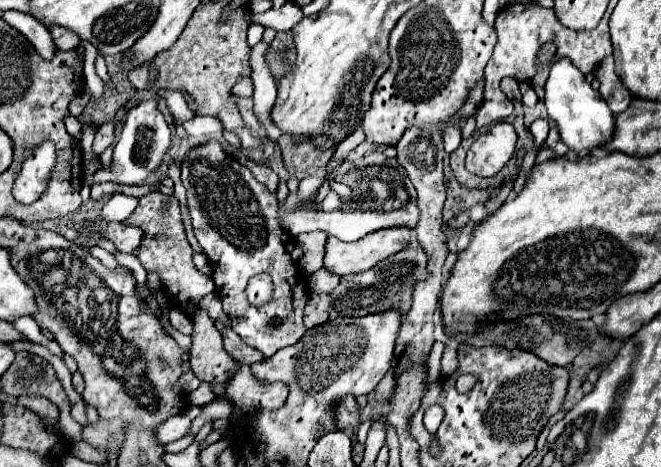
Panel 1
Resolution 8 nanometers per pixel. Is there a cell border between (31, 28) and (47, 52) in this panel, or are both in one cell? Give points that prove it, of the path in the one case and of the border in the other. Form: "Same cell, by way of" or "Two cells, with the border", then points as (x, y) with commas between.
Same cell, by way of (40, 38)

